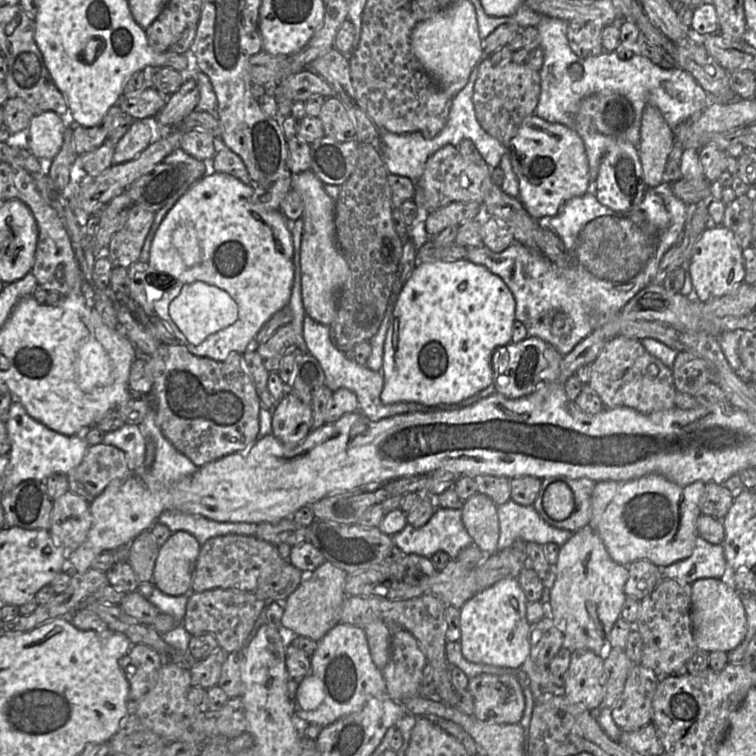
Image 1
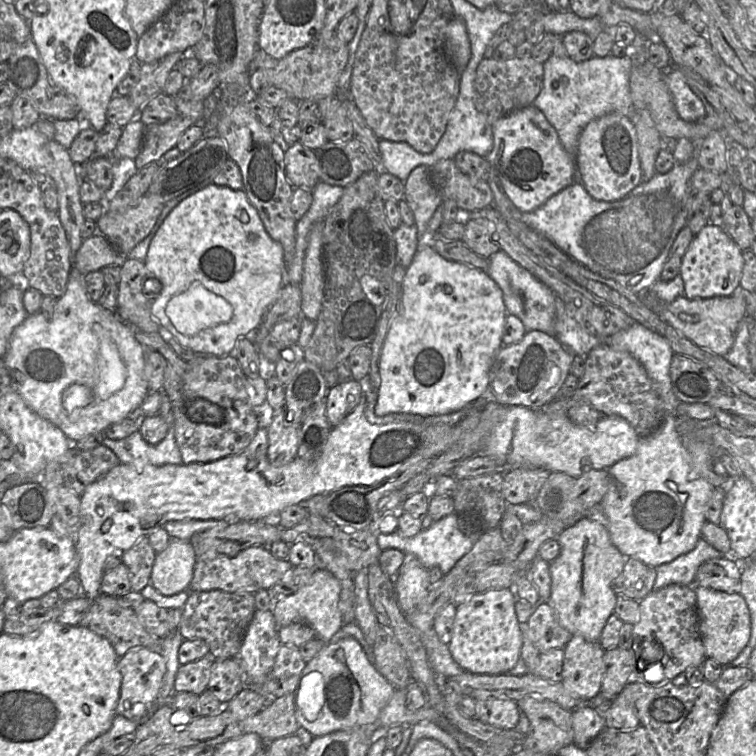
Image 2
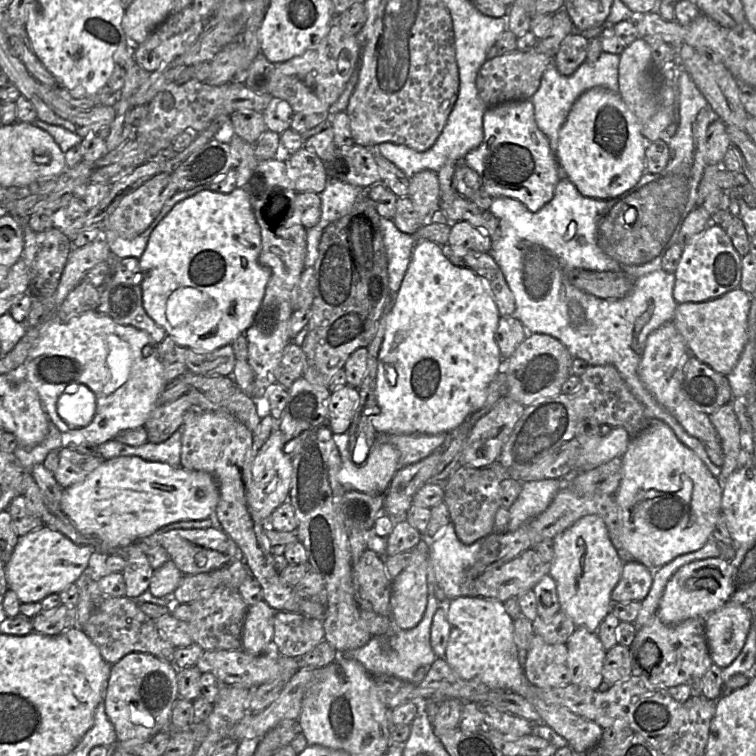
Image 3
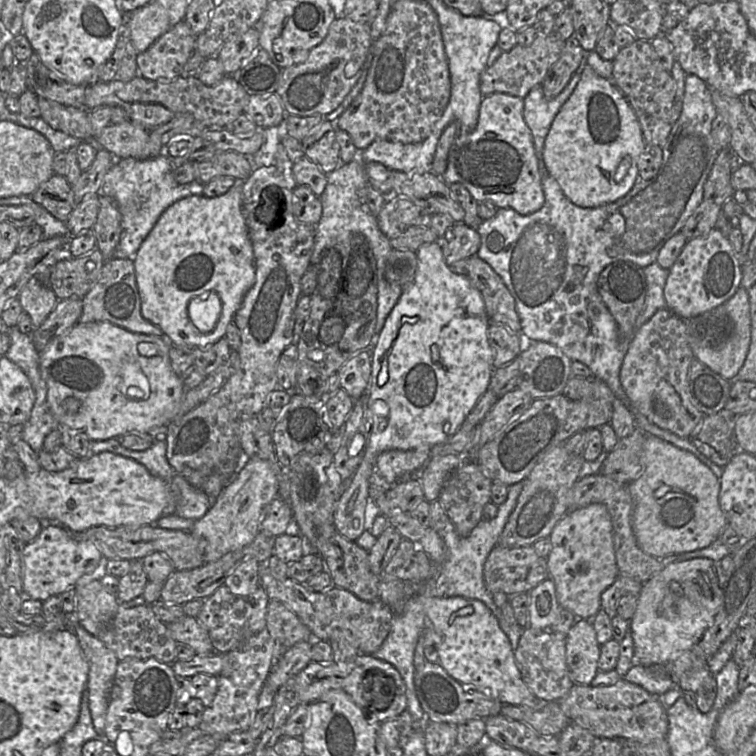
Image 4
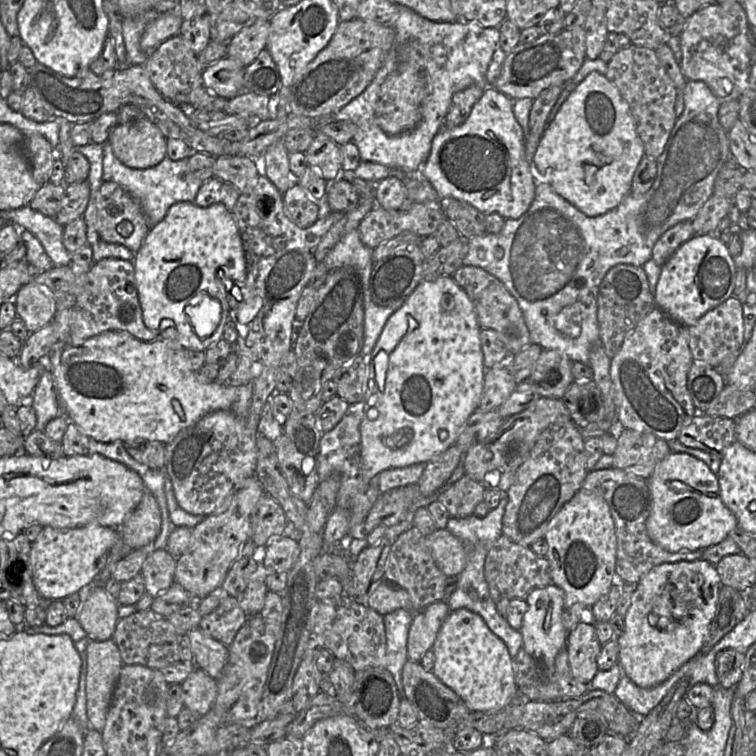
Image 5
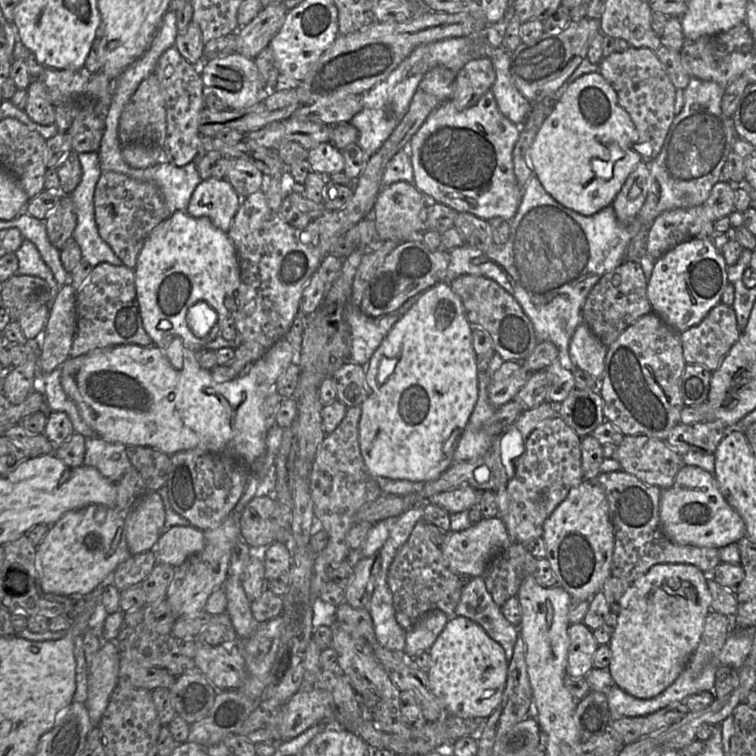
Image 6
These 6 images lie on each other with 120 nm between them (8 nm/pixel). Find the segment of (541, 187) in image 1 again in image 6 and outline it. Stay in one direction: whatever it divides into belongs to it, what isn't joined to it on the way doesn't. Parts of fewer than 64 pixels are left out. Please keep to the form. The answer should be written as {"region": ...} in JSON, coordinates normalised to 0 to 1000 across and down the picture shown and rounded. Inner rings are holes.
{"region":[[[649,119],[627,140],[611,147],[593,132],[567,152],[541,188],[546,243],[569,266],[587,270],[604,280],[622,282],[643,292],[653,287],[676,292],[684,282],[693,253],[685,246],[677,208],[687,177],[688,167],[660,147]]]}

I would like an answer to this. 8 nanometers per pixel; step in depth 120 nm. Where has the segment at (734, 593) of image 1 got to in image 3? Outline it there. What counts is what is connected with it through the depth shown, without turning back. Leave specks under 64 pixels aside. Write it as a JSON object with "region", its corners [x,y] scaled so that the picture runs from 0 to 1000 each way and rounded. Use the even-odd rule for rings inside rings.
{"region":[[[964,795],[931,819],[933,840],[944,878],[954,885],[964,881],[979,865],[993,831],[993,808],[983,799]]]}

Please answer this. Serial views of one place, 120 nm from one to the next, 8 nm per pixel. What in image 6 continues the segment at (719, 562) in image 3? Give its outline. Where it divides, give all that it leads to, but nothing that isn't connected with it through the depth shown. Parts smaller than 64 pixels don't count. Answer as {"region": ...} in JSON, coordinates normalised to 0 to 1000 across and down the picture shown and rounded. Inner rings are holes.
{"region":[[[870,745],[837,767],[821,794],[816,828],[806,848],[808,874],[804,886],[812,906],[847,925],[865,923],[877,915],[902,890],[922,857],[940,796],[935,759],[914,746]]]}

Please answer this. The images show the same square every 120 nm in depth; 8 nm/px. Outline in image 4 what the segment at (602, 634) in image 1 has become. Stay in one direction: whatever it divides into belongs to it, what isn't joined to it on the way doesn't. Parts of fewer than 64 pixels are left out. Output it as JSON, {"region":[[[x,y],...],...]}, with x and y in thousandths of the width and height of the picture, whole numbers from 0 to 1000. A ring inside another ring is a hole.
{"region":[[[783,665],[747,680],[731,698],[726,713],[730,726],[722,738],[726,765],[735,775],[735,788],[743,806],[757,810],[763,819],[783,820],[795,806],[794,788],[819,763],[813,738],[808,684],[800,668]]]}

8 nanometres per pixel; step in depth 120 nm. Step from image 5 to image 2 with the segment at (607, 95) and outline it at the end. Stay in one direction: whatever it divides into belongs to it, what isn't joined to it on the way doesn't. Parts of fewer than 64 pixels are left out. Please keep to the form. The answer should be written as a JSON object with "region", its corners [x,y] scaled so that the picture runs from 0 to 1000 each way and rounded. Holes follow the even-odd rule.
{"region":[[[810,148],[780,160],[766,181],[765,216],[771,245],[786,263],[810,267],[825,262],[849,241],[837,159],[821,149]]]}

